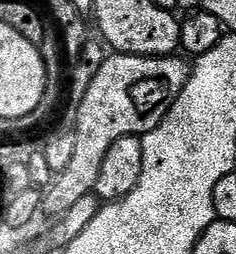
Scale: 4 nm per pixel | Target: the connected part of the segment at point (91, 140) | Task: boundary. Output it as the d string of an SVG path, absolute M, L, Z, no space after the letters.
M106 55L103 66L99 66L99 74L95 74L95 82L91 82L87 94L83 94L83 102L77 111L76 147L72 157L63 171L56 173L55 179L44 189L41 211L46 217L60 217L79 198L94 193L93 187L99 179L99 166L103 166L107 150L111 150L119 138L143 137L160 126L189 81L190 65L184 59L177 59L176 55Z

